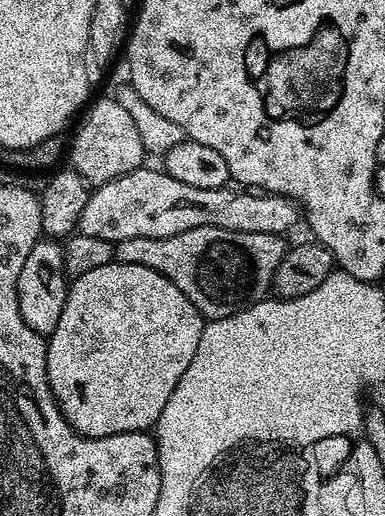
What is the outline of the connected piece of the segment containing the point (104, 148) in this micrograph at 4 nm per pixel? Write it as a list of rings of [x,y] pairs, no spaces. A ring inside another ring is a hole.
[[[107,95],[93,105],[86,110],[87,118],[76,131],[75,138],[70,138],[69,165],[87,180],[88,186],[100,187],[140,168],[145,154],[141,134],[137,132],[132,116],[125,107],[121,107],[121,103],[115,101],[114,96]]]

